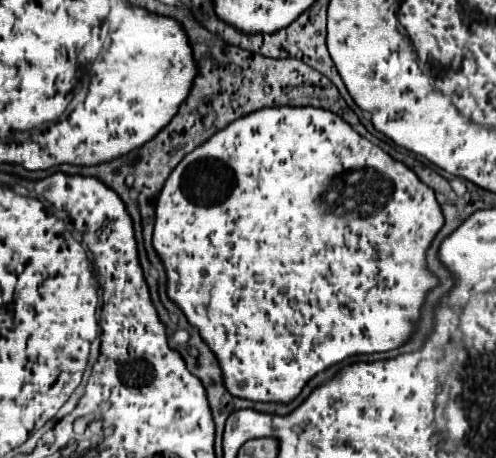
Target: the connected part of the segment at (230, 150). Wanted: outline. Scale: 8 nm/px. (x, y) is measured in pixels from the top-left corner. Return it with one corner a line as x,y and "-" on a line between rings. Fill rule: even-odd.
276,106
234,120
182,158
164,182
154,212
152,246
166,270
166,294
182,310
186,320
198,328
214,356
218,356
222,382
236,398
290,404
318,372
356,356
358,352
388,352
400,348
414,334
428,292
438,286
438,276
426,266
426,252
438,230
444,226
444,214
434,192
406,164
396,162
382,148
362,138
348,122
334,116
330,110
314,106

